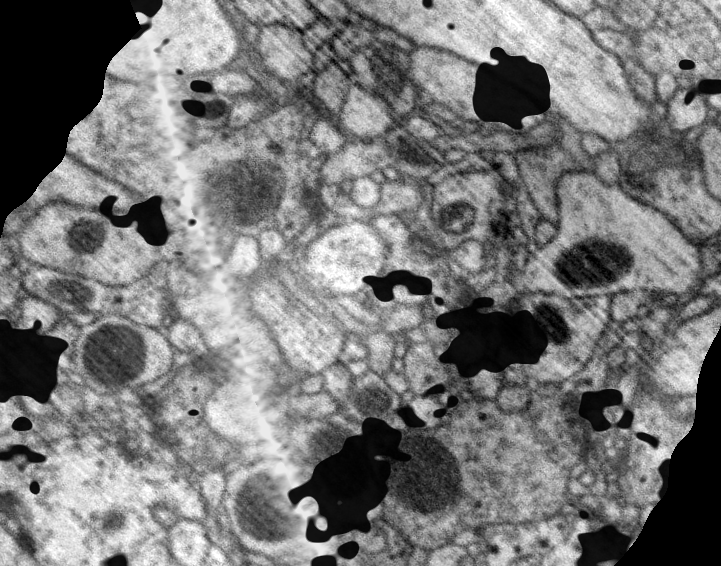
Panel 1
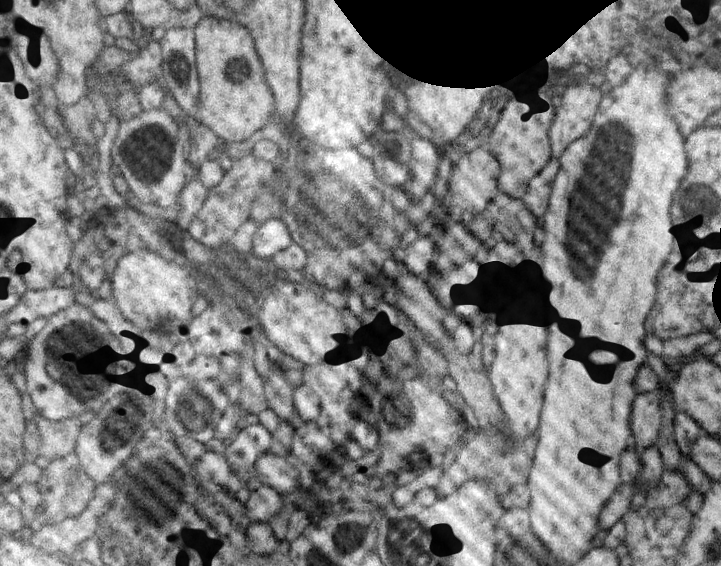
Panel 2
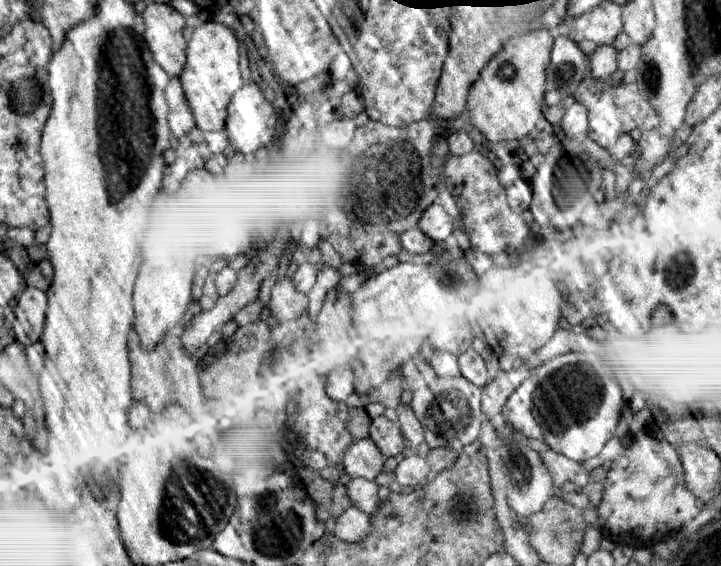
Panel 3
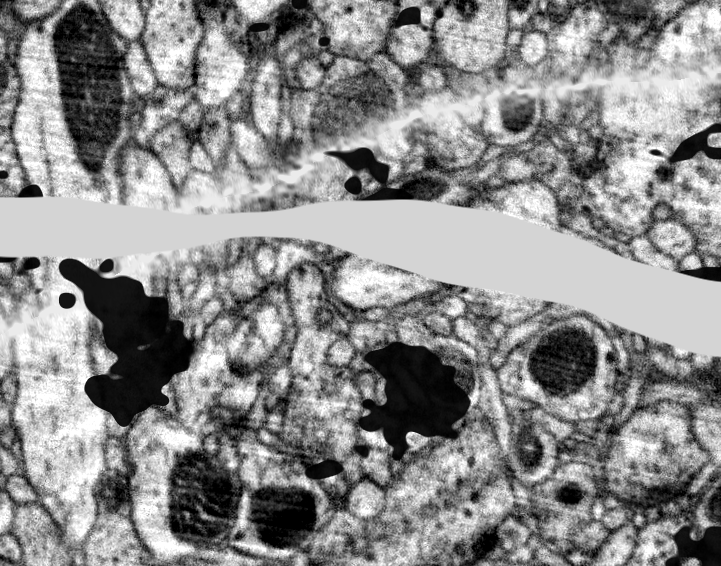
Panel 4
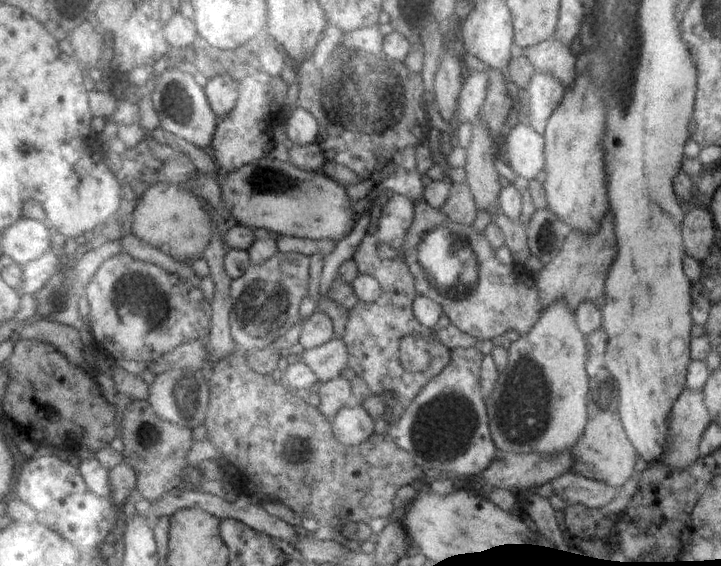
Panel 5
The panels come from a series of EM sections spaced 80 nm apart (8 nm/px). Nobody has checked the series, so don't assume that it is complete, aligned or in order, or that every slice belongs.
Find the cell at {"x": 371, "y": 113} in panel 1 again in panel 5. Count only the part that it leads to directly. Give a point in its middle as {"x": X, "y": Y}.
{"x": 524, "y": 149}

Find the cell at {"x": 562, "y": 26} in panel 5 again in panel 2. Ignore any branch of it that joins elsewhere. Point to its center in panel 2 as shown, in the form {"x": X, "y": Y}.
{"x": 539, "y": 189}

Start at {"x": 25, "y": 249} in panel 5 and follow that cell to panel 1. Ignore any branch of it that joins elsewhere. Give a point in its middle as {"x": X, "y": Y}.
{"x": 190, "y": 543}

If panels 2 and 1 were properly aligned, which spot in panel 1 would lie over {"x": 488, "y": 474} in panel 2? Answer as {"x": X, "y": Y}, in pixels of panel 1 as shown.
{"x": 552, "y": 162}

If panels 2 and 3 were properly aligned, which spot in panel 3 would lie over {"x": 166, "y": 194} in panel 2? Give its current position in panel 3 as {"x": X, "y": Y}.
{"x": 549, "y": 207}

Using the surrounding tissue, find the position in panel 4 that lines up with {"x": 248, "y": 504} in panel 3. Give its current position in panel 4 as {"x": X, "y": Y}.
{"x": 261, "y": 494}

